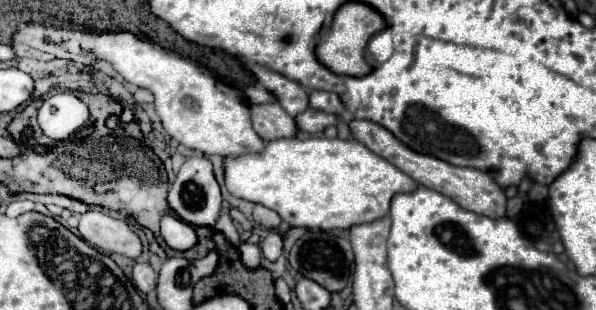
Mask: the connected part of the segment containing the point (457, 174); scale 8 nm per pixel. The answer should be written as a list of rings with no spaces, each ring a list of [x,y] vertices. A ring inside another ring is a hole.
[[[352,119],[348,123],[348,127],[352,131],[352,137],[358,143],[364,143],[372,153],[380,155],[382,159],[386,159],[388,163],[392,163],[394,167],[398,167],[400,171],[410,175],[418,185],[424,185],[428,189],[434,189],[434,191],[440,191],[442,195],[452,197],[460,207],[464,207],[472,213],[480,213],[480,215],[486,215],[486,217],[492,217],[492,219],[506,215],[506,195],[490,173],[476,171],[476,169],[470,169],[470,167],[456,167],[456,165],[444,163],[442,159],[436,159],[434,155],[416,153],[408,145],[400,143],[386,127],[374,123],[374,121]]]

